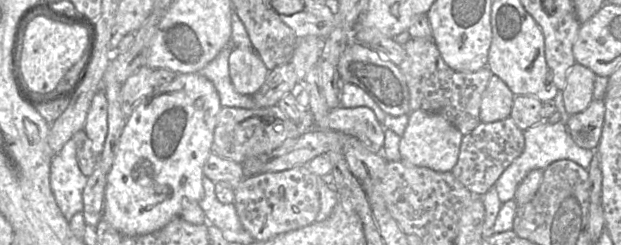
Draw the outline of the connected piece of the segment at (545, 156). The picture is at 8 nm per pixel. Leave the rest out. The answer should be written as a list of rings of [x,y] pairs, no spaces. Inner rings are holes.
[[[540,121],[524,130],[523,134],[525,138],[524,151],[505,169],[493,185],[502,203],[514,200],[518,185],[530,171],[534,169],[544,170],[552,162],[562,159],[571,160],[587,169],[595,155],[595,151],[577,146],[572,141],[566,125],[561,122],[550,124],[546,121]]]

